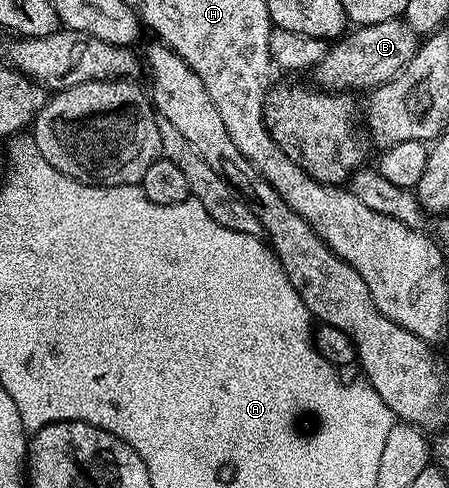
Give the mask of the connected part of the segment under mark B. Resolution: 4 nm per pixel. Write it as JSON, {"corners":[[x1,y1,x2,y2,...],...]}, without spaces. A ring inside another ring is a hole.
{"corners":[[401,18,363,24,345,34,329,48,323,60,314,69,317,79,315,82,321,88,335,91,368,91,378,88,405,67,419,44,419,36,410,30]]}

